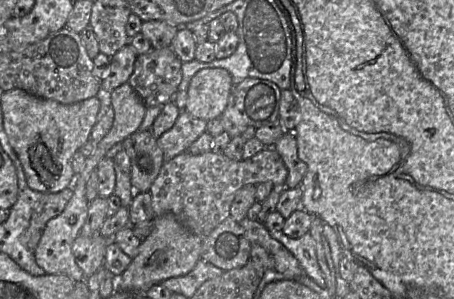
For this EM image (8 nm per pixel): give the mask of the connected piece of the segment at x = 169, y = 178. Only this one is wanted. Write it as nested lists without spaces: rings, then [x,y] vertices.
[[[265,147],[254,156],[239,161],[212,150],[198,155],[186,151],[163,163],[149,190],[152,209],[155,217],[167,213],[174,215],[186,229],[204,239],[230,216],[230,207],[239,189],[266,181],[274,186],[285,186],[287,175],[288,169],[273,147]]]

